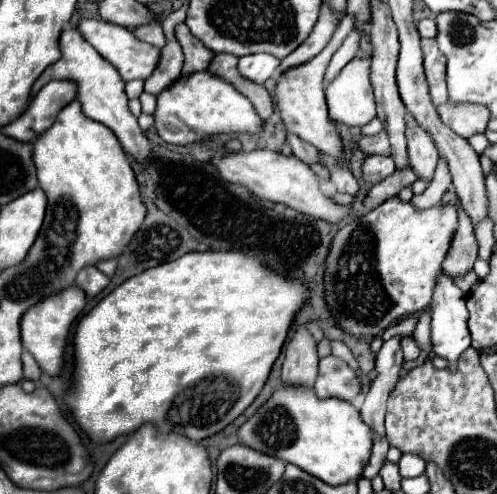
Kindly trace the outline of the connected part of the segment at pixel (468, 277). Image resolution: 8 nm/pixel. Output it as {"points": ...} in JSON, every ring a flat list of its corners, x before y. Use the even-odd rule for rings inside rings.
{"points":[[474,271,456,277,456,285,460,285,460,289,464,289,464,293,470,293,470,289,474,289,478,283,480,283,480,279]]}

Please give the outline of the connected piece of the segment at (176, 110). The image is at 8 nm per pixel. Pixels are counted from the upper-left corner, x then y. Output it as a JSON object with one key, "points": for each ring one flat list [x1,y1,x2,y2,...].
{"points":[[210,71,182,75,170,87,160,91,154,119,158,135,172,145,188,145,218,133,260,133,262,129,262,119,256,117,248,99,242,93,236,93,228,81]]}

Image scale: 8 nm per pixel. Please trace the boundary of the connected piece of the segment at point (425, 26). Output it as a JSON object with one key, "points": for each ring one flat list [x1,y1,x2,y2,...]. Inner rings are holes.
{"points":[[420,19,420,21,416,21,416,27,418,27,420,37,434,37,436,35,434,19]]}

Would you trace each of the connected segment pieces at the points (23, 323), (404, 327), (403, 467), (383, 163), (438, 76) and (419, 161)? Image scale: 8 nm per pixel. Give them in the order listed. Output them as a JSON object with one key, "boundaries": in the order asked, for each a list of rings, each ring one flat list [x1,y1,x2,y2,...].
{"boundaries":[[[76,285,62,289,54,295,44,297,42,301,38,301,34,307,30,307,22,319,20,319,20,339,22,339,22,347,26,351,32,353,32,357,36,359,36,363,40,365,42,371,46,371,48,375,58,375,62,369,62,349,66,345,66,337,70,331,70,325,74,323,74,319,82,313,86,305,86,295,84,291,80,291]],[[407,317,403,319,399,324,388,328,382,334,383,341,387,341,396,335,400,335,402,337,409,337,412,335,413,331,416,328,418,320,413,317]],[[402,455,402,459,398,461,398,467,400,467,402,477,418,477,424,473,426,461,416,455]],[[372,155,366,157,362,163,362,179,376,185,380,181,384,181,388,175,392,175,396,171,392,157,382,157,382,155]],[[422,39,422,51,424,51,424,71,432,103,436,107,444,105,450,101,446,93,446,57,440,53,436,39]],[[408,121,406,129,408,129,410,167,418,179,432,181,434,169,438,163,436,147,432,145,432,139,428,137,428,133,424,133,424,129,420,129,420,125,416,125,416,121]]]}

